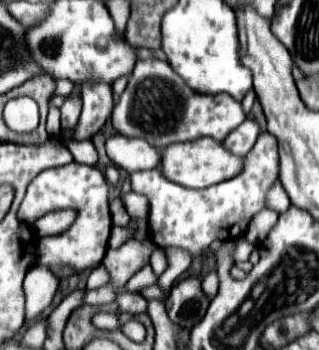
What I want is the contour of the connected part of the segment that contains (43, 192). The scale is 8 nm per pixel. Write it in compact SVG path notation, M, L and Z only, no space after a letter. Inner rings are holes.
M71 162L67 166L43 170L33 178L27 188L27 194L17 210L17 218L21 222L33 224L47 212L71 208L77 212L75 222L59 236L49 236L39 240L37 264L45 266L51 272L59 272L63 268L71 268L75 274L97 268L107 252L107 240L112 229L112 218L109 211L108 184L105 176L95 166Z

